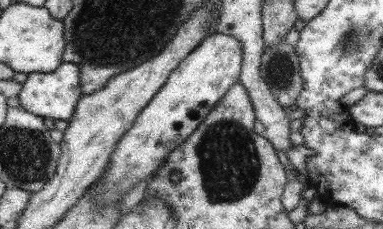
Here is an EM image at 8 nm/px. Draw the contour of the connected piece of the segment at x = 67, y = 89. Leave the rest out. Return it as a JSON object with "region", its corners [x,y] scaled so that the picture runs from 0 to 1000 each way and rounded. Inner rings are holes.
{"region":[[[164,271],[136,314],[76,323],[47,424],[55,472],[94,507],[180,528],[214,415],[206,297],[185,271]]]}

